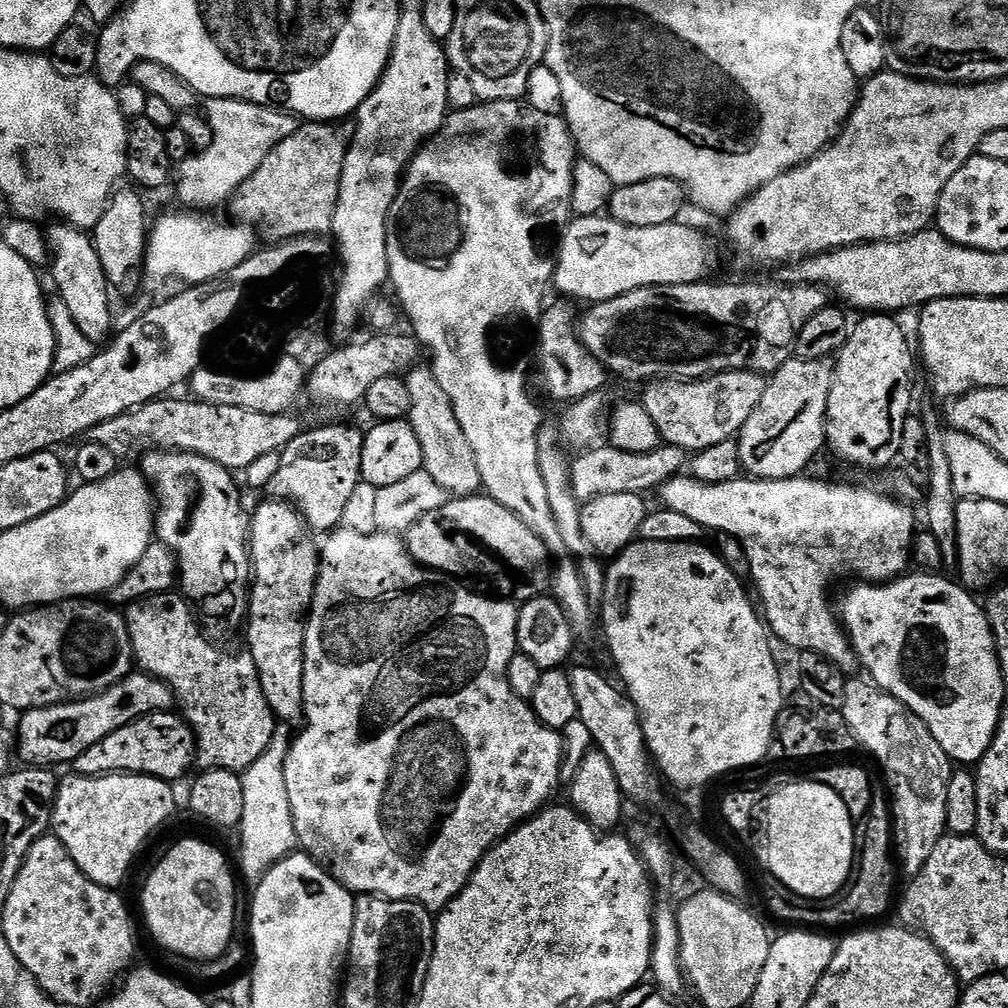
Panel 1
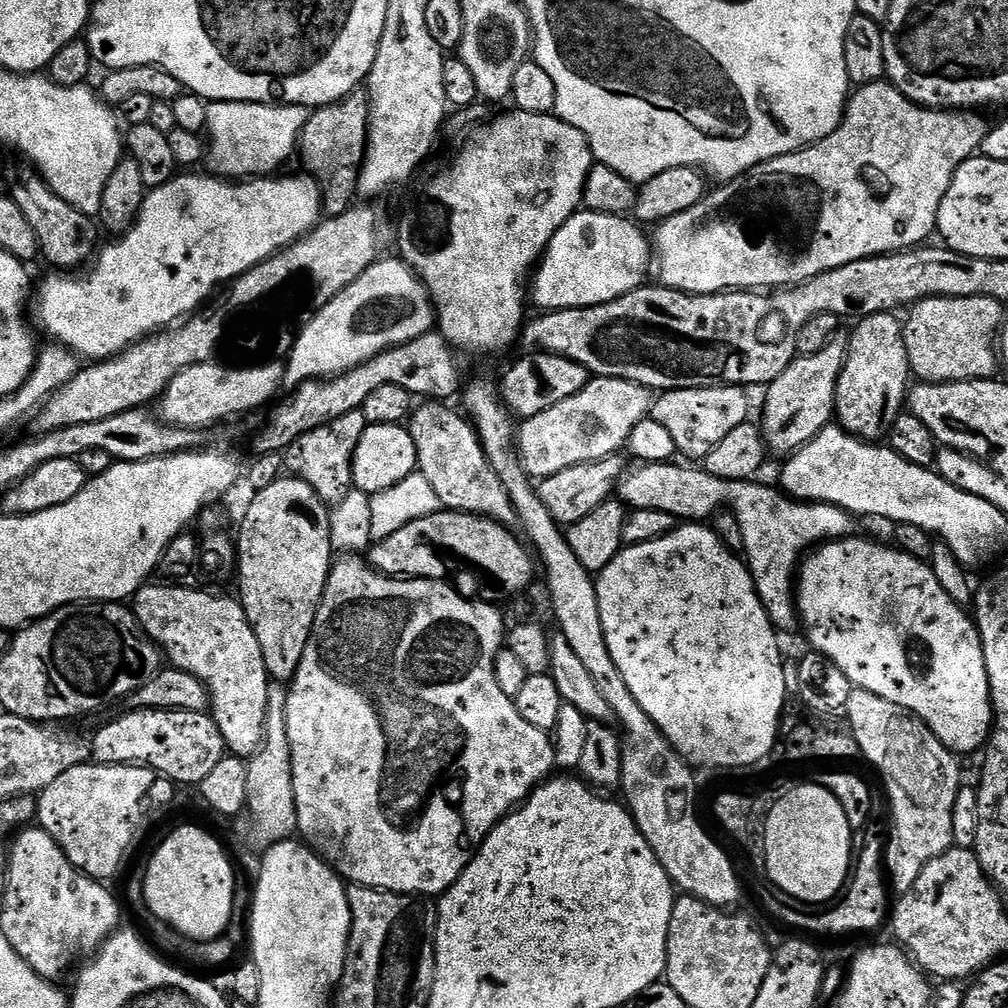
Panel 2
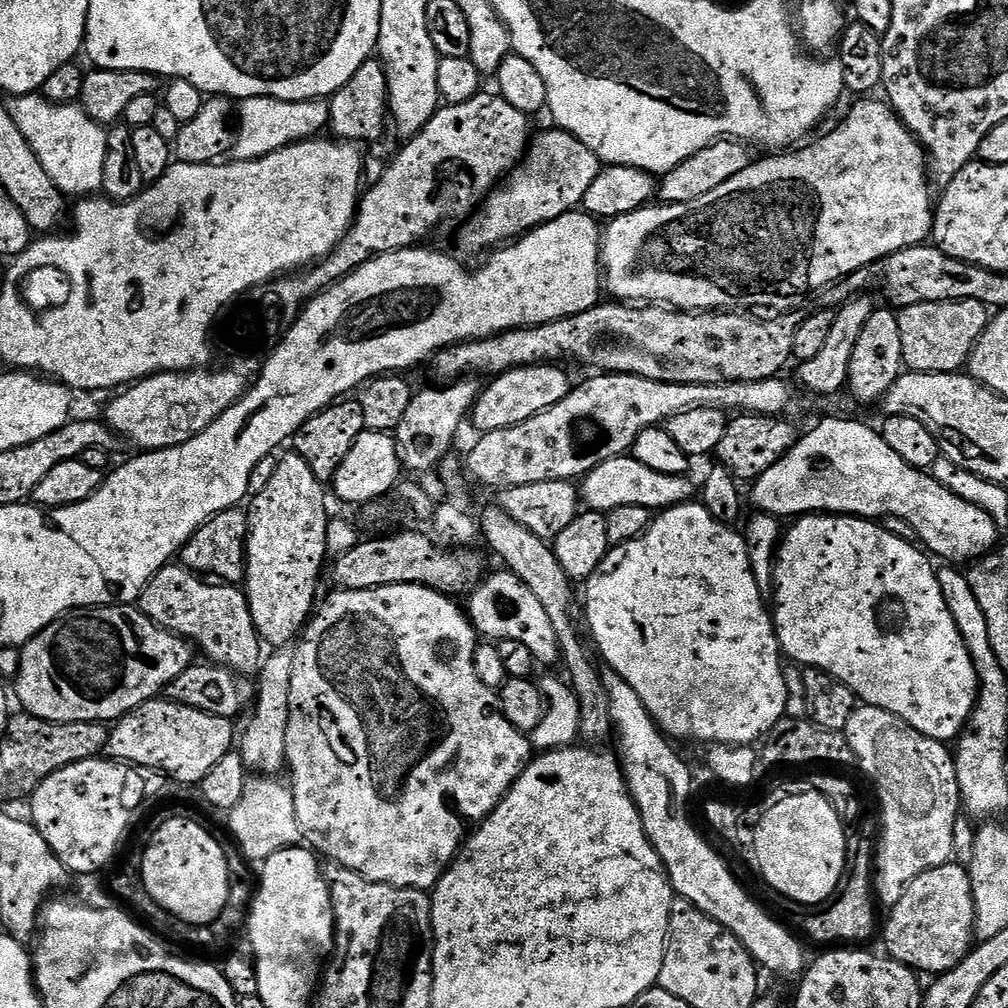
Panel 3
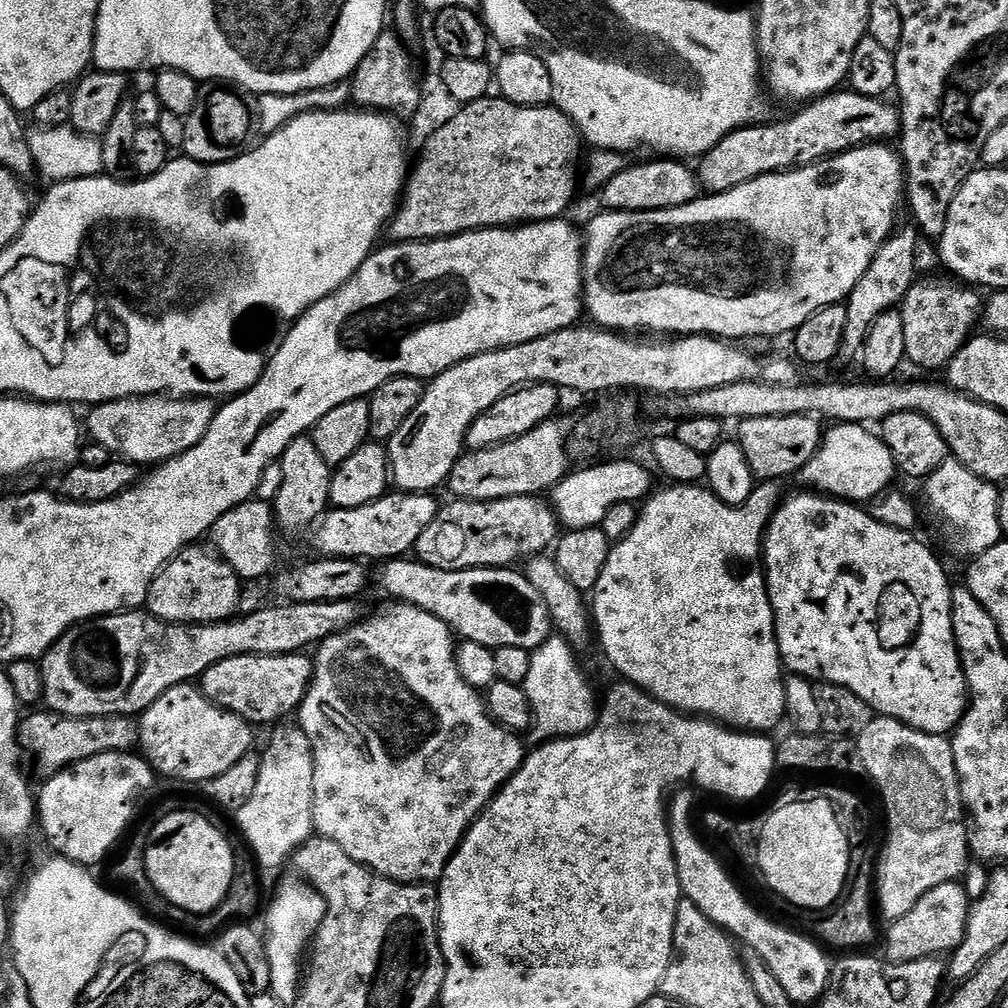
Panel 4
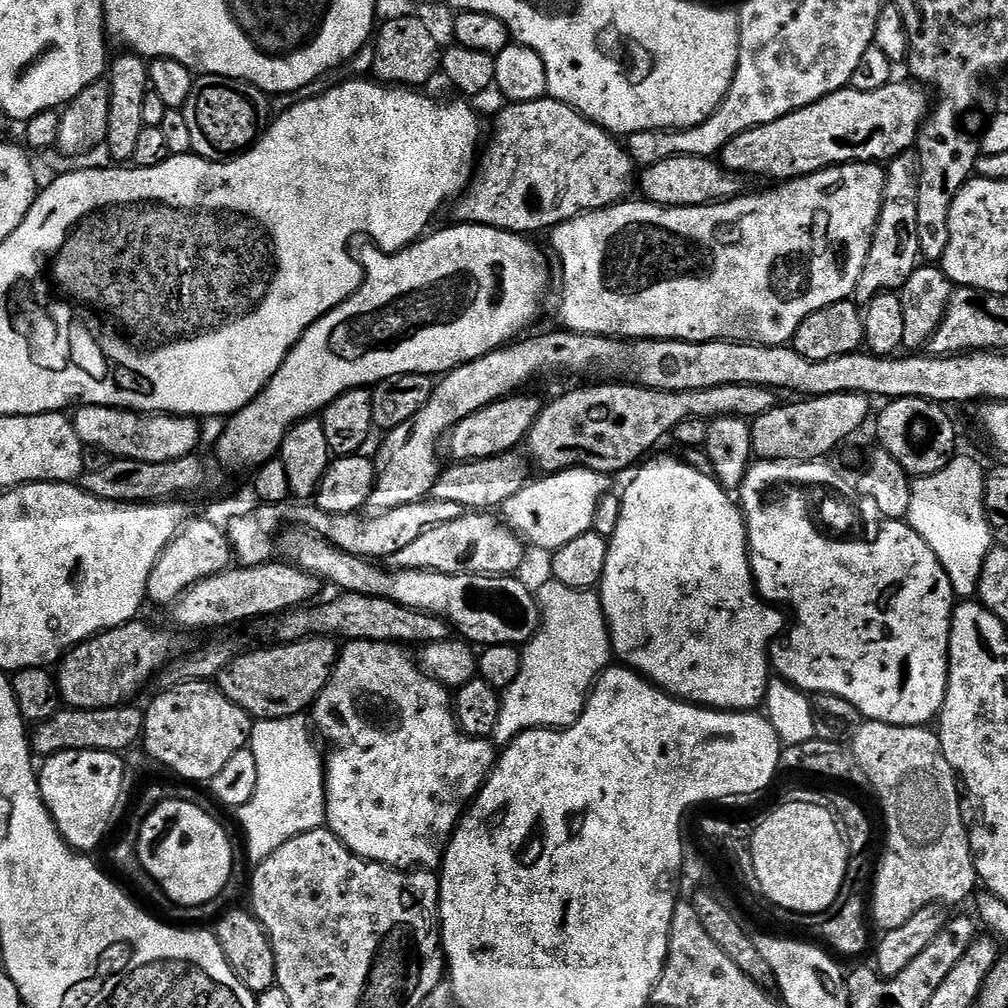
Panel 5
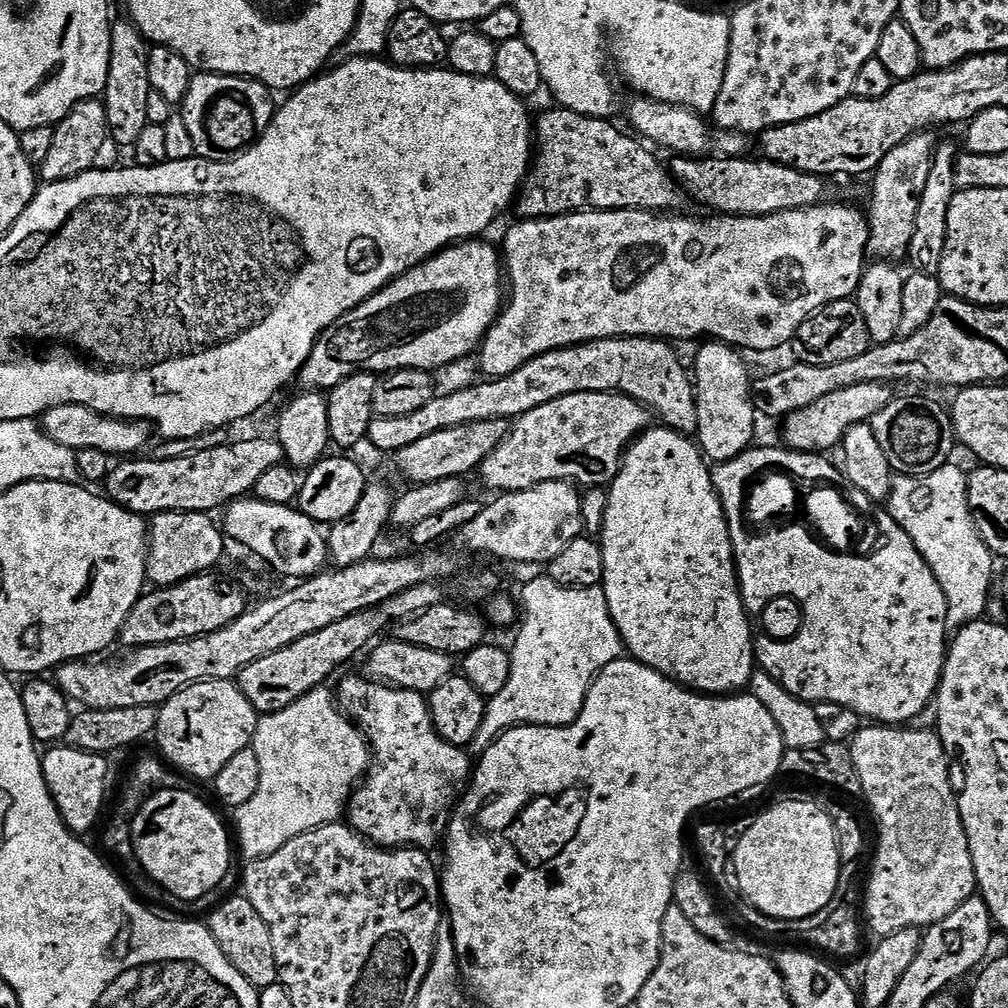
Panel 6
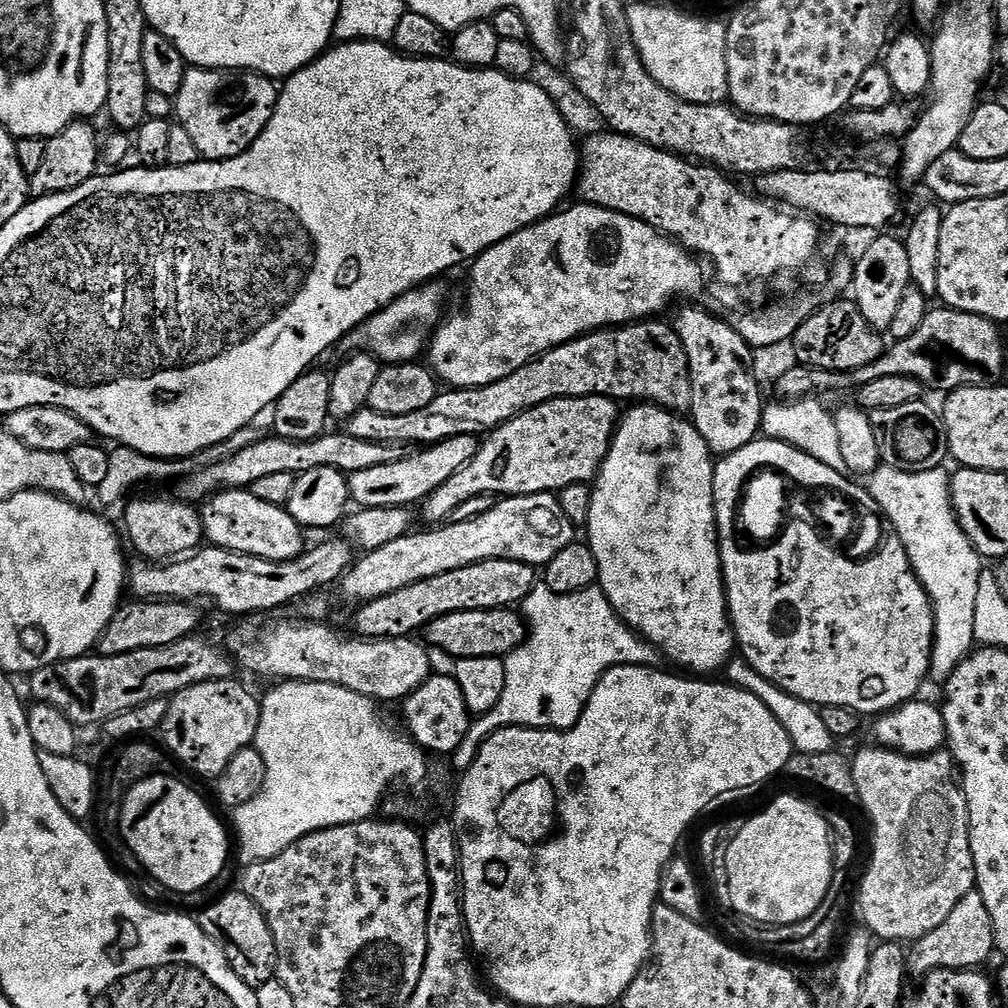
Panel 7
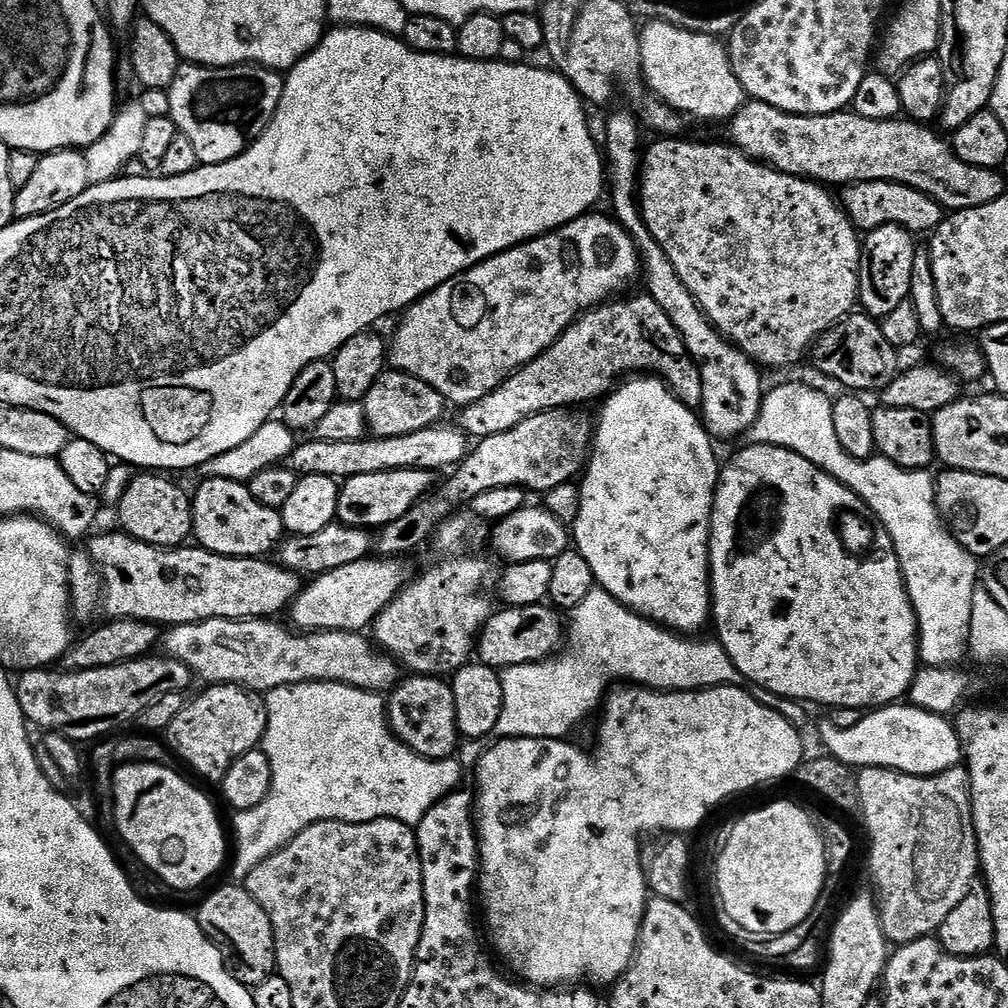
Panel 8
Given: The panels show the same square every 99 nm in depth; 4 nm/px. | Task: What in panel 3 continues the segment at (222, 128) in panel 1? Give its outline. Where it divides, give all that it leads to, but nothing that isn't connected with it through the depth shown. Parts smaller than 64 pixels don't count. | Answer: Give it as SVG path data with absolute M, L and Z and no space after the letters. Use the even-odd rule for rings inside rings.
M255 96L239 101L238 127L234 156L237 160L257 160L274 154L289 144L299 144L301 140L319 137L320 132L329 127L330 103L318 100L279 100L269 96Z

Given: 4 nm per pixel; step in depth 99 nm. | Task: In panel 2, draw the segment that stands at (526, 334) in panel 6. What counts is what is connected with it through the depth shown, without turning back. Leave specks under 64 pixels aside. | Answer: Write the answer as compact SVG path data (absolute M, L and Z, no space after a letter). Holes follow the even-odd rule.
M877 82L859 85L851 93L844 110L844 120L826 138L816 144L803 148L800 152L791 152L768 160L752 168L737 180L721 183L717 192L709 191L704 199L699 200L690 210L682 210L682 214L674 214L661 224L655 225L650 236L650 252L654 257L654 272L660 275L659 283L665 288L676 288L679 292L692 292L695 296L713 296L716 292L733 290L783 290L797 284L805 284L818 274L838 270L850 262L865 260L871 256L887 256L893 252L907 252L923 245L928 235L936 232L938 206L942 206L942 198L963 160L977 155L982 138L986 138L990 127L983 115L972 110L941 110L924 108L906 98L891 82Z

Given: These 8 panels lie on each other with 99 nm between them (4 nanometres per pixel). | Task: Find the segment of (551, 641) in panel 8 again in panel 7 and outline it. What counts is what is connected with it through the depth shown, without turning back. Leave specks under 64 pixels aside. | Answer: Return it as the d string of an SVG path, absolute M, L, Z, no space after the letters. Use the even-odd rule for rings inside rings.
M495 608L494 610L466 610L454 614L442 614L434 618L426 629L427 643L433 649L452 656L456 660L462 658L501 658L510 655L519 644L528 637L527 623L519 611L512 608Z

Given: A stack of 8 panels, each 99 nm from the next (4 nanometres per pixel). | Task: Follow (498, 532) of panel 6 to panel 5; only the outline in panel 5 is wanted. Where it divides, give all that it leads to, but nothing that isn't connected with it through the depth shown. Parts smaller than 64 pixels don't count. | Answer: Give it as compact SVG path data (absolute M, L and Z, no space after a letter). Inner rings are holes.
M567 468L539 478L541 480L533 479L522 490L518 490L514 498L503 504L502 520L525 545L545 548L545 553L551 554L557 548L566 546L566 542L578 538L578 534L592 531L594 510L598 508L600 499L610 490L609 477L589 468Z

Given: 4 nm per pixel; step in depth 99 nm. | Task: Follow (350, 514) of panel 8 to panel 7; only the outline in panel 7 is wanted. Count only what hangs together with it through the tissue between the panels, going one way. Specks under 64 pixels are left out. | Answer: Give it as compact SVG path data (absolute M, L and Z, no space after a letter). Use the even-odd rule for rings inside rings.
M451 436L437 444L421 447L413 454L405 455L398 462L386 466L374 466L374 470L358 470L348 476L348 495L353 505L360 508L402 508L419 505L442 482L450 482L462 466L478 454L481 441L475 436Z

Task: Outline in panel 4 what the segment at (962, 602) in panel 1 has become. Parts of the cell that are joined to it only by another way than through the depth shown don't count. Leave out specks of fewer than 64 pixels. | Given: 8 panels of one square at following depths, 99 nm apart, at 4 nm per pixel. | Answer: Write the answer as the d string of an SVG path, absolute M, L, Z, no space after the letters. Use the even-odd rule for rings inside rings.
M800 490L797 496L783 501L772 513L767 529L762 537L762 563L768 582L768 597L776 619L776 641L780 647L781 661L789 673L797 672L800 678L811 678L816 682L837 684L854 690L862 702L872 706L873 713L889 716L917 728L919 732L929 732L931 736L951 733L968 706L968 683L964 681L964 669L960 666L960 652L956 648L954 626L952 625L952 590L948 576L940 565L940 560L920 540L915 540L912 532L878 522L871 511L862 509L855 503L838 500L827 494L817 494L812 490Z

